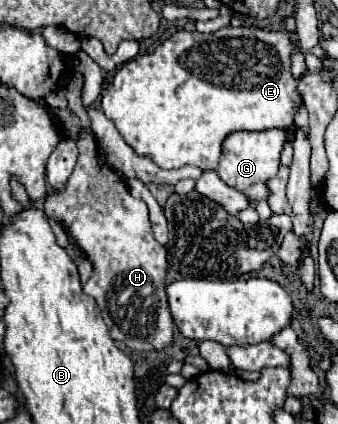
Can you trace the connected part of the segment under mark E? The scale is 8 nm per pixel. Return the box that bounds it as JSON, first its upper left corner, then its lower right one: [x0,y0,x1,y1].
[101,27,301,169]

